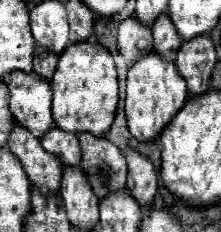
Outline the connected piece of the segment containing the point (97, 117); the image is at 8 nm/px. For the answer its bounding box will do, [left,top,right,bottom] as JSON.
[50,40,118,136]

